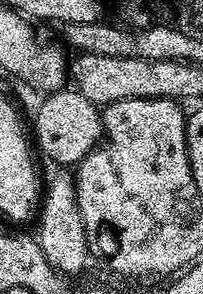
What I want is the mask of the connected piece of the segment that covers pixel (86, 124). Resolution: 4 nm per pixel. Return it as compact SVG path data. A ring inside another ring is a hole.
M75 89L50 91L37 107L37 116L31 123L31 135L35 147L53 163L70 163L76 165L98 146L103 135L101 116L98 104L87 101ZM37 138L37 139L36 139ZM41 150L41 151L40 151Z

